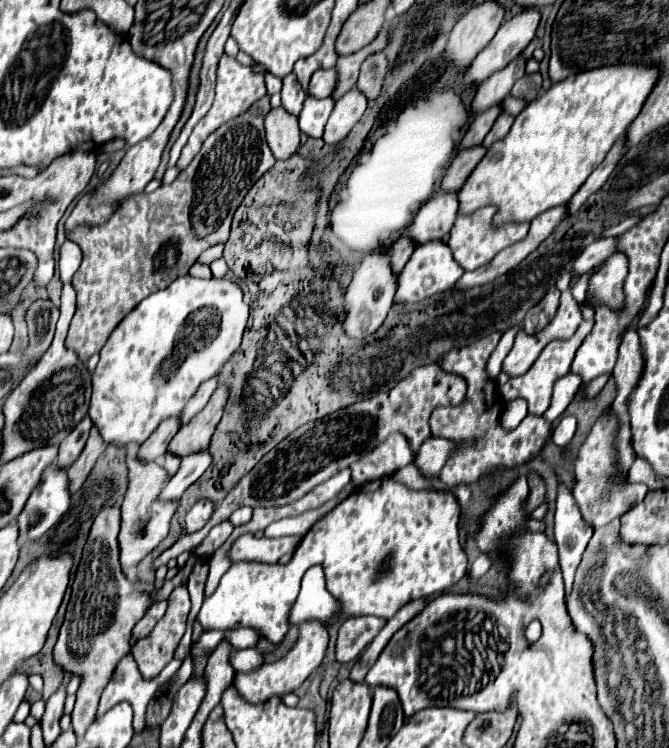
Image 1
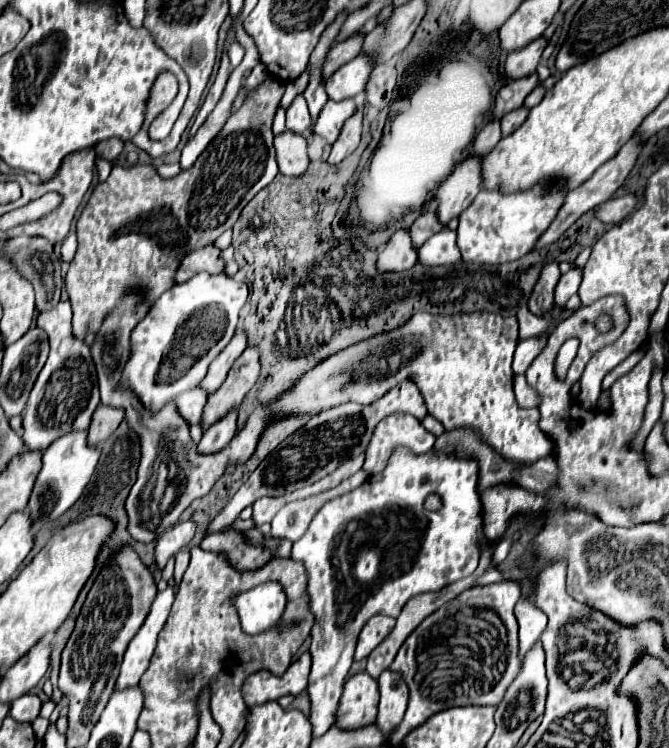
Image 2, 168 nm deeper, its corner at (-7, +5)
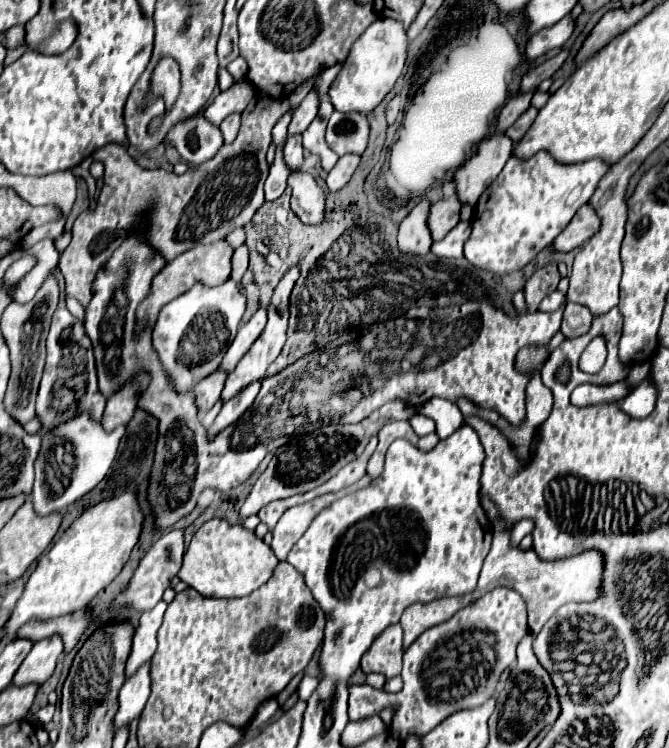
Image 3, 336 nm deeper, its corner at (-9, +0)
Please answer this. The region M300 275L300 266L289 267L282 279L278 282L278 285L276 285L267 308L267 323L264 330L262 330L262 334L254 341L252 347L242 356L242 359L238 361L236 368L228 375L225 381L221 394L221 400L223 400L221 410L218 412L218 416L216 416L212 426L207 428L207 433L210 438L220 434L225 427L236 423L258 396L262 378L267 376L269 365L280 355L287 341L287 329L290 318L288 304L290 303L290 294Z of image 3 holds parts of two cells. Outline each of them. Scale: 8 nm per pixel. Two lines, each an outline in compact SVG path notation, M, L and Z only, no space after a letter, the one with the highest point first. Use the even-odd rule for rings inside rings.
M300 266L289 267L282 279L278 282L278 285L276 285L267 308L267 323L264 330L262 330L260 337L254 341L252 347L250 347L245 355L242 356L242 359L238 361L236 368L228 375L221 394L221 400L223 400L223 402L238 395L238 393L244 390L244 387L247 387L248 384L253 383L254 381L261 381L264 376L267 376L269 365L271 365L271 363L276 360L276 357L280 355L280 352L287 341L287 329L290 318L290 311L288 311L290 294L300 275Z
M254 381L244 387L244 390L240 391L238 395L232 397L226 402L223 402L218 416L213 421L212 426L207 428L207 433L210 438L213 438L217 434L220 434L225 427L236 423L244 412L251 406L258 392L260 392L261 381Z

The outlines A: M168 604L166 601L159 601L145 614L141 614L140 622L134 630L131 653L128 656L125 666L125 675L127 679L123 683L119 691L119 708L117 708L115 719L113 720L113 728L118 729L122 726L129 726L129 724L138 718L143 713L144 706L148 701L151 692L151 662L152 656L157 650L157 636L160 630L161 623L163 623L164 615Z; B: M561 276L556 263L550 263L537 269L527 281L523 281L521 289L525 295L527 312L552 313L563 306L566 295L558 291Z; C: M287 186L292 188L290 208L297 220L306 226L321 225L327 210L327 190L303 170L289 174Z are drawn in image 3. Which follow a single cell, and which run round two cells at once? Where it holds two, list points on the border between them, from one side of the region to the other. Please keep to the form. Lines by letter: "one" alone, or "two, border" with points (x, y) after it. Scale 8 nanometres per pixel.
A: two, border (149, 661), (144, 662), (133, 674), (127, 677)
B: two, border (557, 290), (550, 292), (538, 304), (537, 311)
C: one

